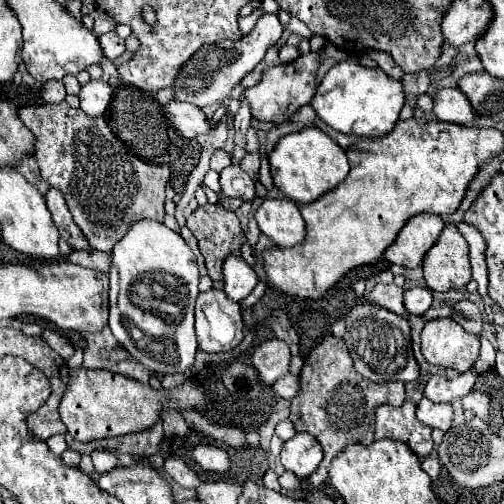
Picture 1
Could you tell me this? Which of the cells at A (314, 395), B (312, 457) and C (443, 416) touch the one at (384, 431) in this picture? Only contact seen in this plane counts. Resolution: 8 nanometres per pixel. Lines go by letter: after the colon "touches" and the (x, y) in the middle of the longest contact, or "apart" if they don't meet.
A: touches (375, 414)
B: apart
C: touches (420, 420)

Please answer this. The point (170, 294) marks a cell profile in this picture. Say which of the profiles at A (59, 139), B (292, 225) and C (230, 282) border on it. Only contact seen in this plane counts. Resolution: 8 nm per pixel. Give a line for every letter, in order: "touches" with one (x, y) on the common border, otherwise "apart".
A: touches (131, 226)
B: apart
C: apart

